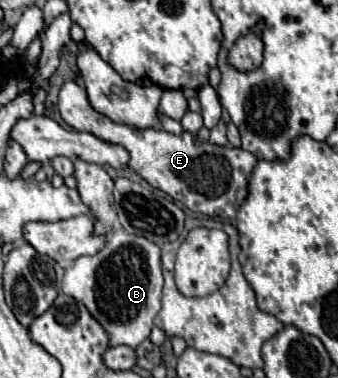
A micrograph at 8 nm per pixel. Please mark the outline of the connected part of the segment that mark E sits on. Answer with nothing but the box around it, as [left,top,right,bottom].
[58,81,258,219]

